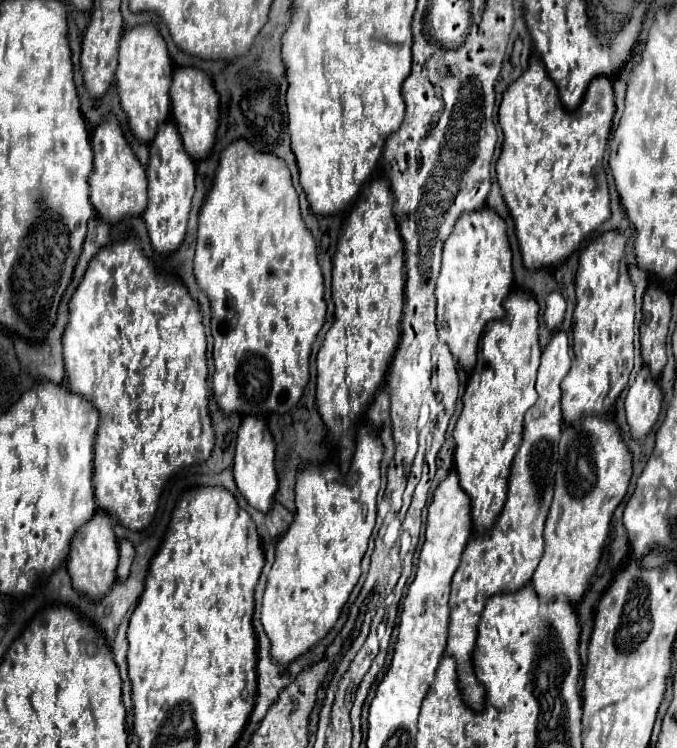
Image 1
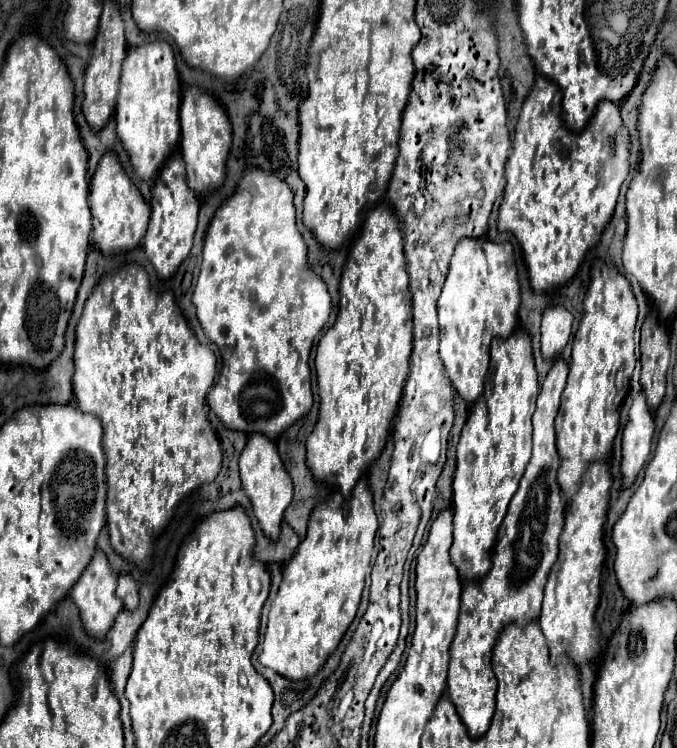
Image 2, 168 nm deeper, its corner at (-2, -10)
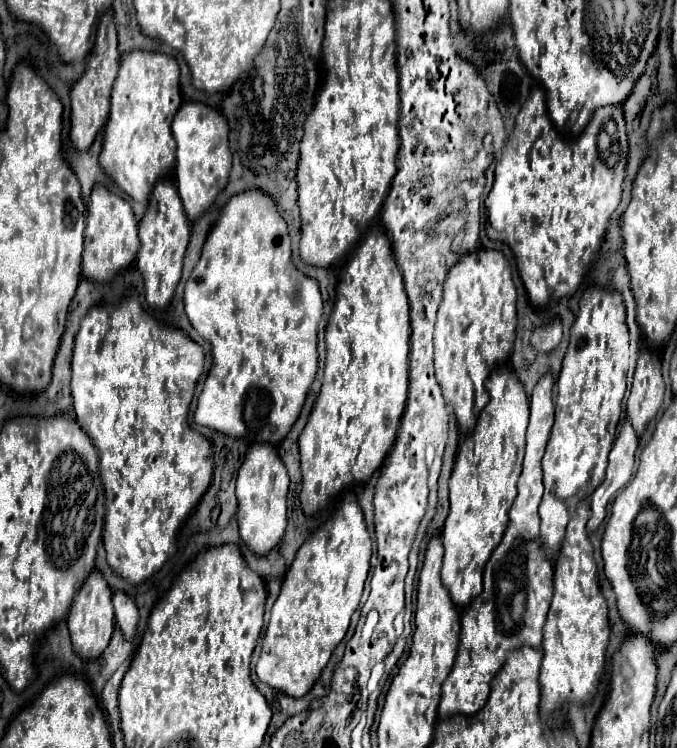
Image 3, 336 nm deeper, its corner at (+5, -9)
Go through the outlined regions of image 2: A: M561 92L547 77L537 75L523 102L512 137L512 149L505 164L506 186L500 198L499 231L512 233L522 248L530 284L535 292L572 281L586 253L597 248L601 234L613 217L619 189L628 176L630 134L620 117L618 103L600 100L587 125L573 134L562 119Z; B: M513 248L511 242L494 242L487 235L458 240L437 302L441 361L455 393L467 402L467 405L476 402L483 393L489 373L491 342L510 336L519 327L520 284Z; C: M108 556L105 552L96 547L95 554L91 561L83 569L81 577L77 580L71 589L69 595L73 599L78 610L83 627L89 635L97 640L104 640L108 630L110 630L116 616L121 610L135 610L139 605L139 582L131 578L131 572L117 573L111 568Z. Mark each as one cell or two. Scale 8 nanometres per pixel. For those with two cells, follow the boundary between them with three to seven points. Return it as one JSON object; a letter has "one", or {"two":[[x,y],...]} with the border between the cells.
{"A":"one","B":"one","C":{"two":[[119,574],[117,576],[115,593],[120,598],[124,608]]}}

